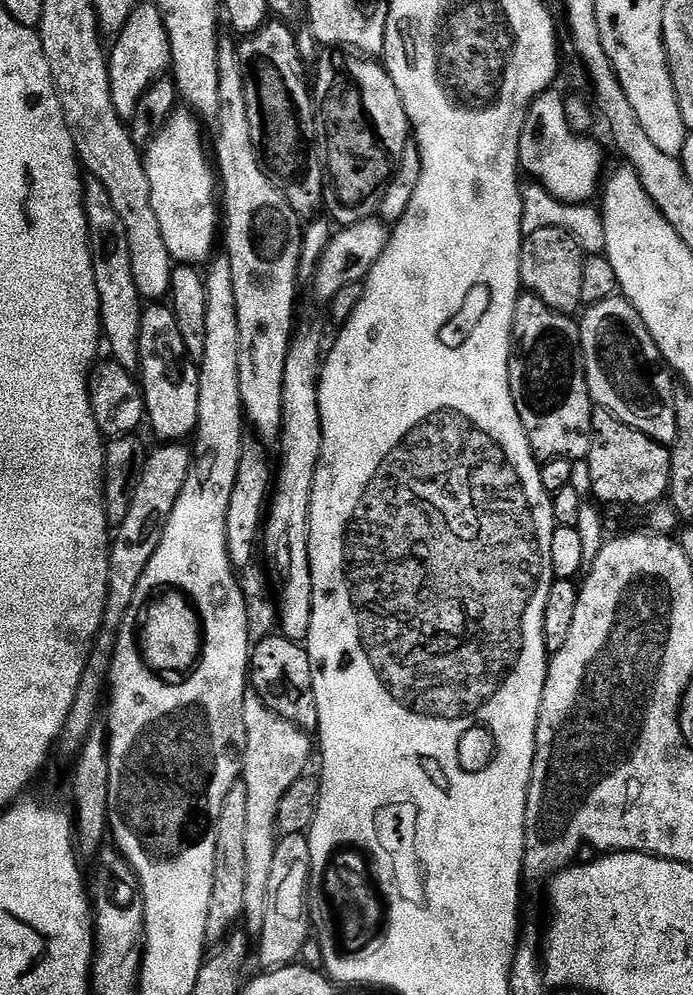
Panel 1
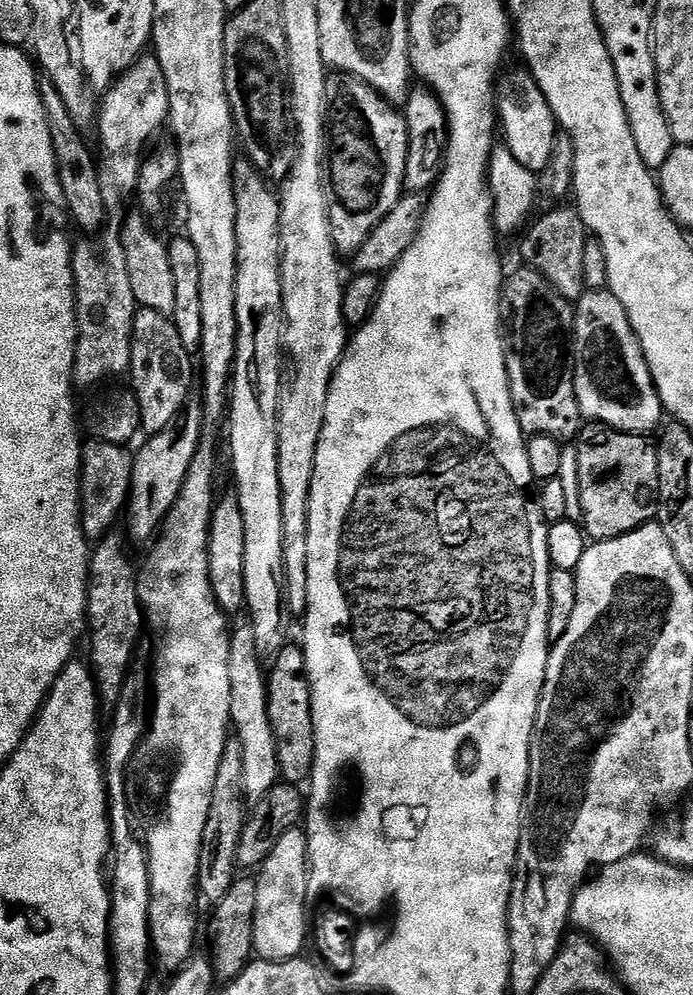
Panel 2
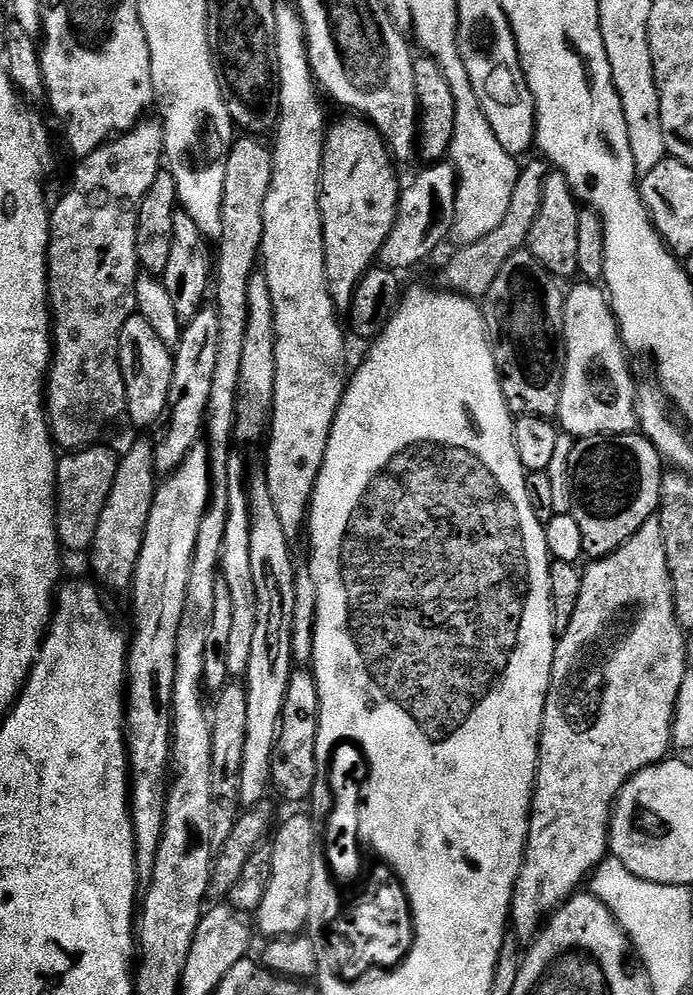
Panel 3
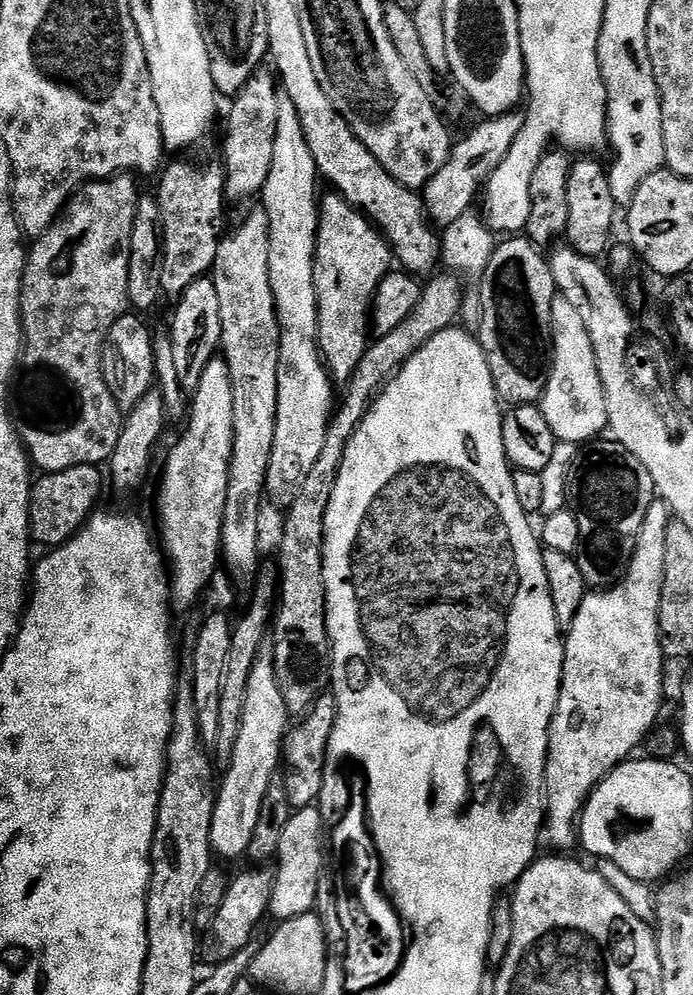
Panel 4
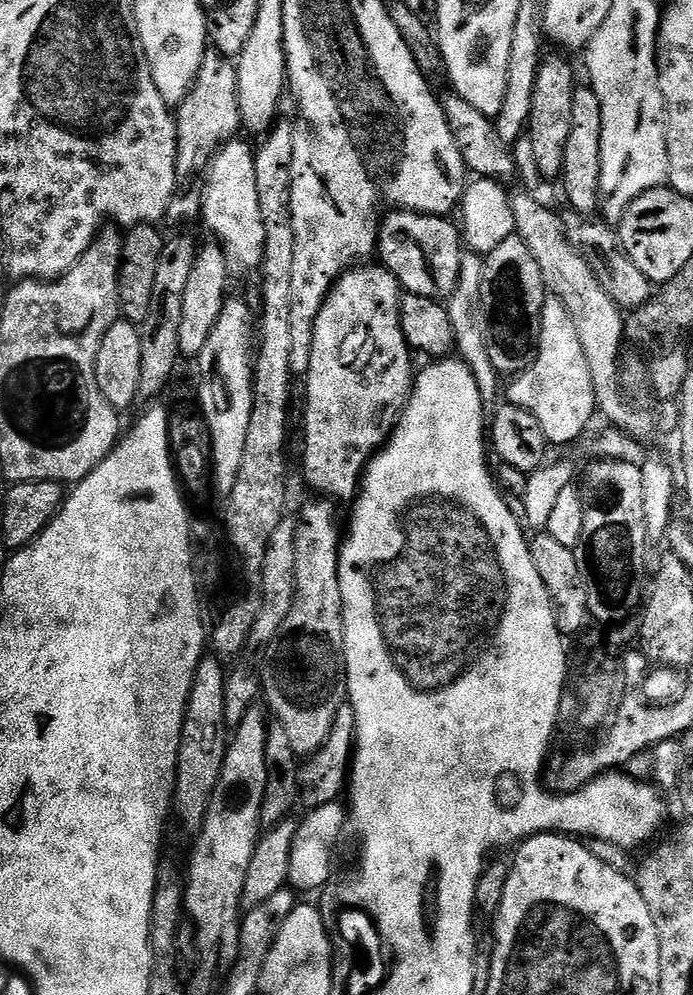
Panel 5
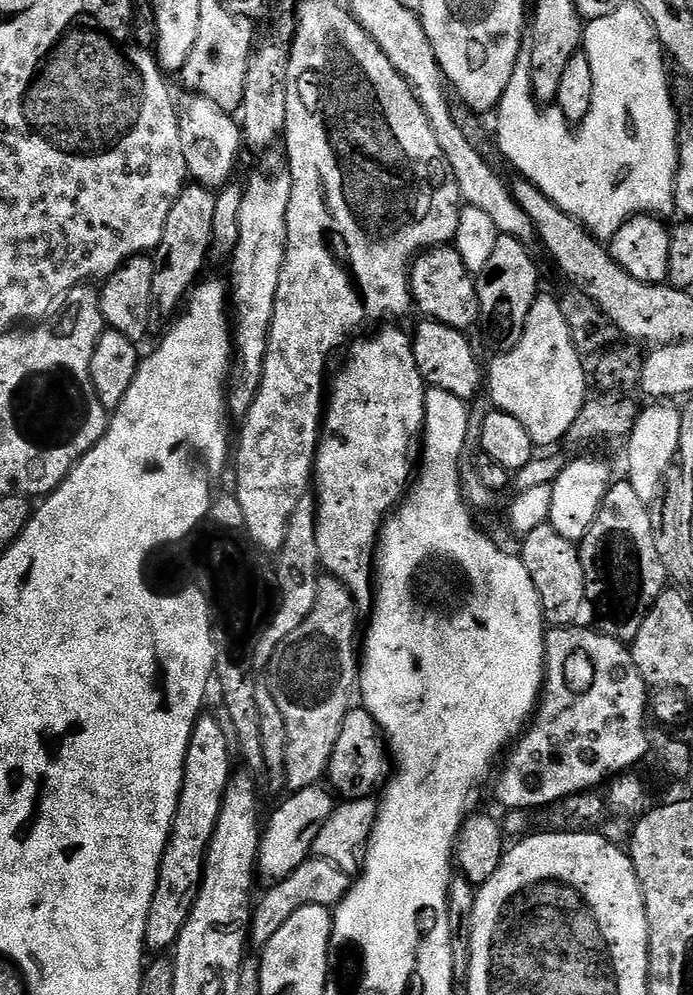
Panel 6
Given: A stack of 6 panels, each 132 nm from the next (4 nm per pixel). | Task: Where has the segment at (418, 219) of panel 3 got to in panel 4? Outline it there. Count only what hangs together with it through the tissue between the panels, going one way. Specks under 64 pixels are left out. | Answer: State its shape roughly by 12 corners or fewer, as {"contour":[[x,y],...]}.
{"contour":[[513,110],[481,119],[422,190],[443,230],[473,211],[524,125]]}

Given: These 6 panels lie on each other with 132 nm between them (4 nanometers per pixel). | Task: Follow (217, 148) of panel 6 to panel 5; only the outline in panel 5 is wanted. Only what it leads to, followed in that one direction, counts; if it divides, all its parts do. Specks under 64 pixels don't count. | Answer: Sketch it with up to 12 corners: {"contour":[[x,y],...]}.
{"contour":[[225,144],[204,182],[202,224],[233,277],[259,273],[266,226],[256,154]]}

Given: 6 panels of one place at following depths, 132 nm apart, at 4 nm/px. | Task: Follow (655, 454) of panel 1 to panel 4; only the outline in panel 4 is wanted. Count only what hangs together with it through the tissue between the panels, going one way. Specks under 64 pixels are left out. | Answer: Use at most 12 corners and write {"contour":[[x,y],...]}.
{"contour":[[611,438],[568,473],[574,555],[589,589],[624,579],[655,499]]}

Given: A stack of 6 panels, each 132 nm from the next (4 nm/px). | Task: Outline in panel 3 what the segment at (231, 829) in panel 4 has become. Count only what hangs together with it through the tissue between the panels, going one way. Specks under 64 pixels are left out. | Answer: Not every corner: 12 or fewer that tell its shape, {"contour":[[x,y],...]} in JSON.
{"contour":[[263,474],[247,485],[258,626],[239,803],[265,799],[294,671],[297,565]]}

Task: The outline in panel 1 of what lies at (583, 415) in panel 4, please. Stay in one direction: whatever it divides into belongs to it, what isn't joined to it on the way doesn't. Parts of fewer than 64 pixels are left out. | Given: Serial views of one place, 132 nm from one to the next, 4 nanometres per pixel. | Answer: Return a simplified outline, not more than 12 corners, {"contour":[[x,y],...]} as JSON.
{"contour":[[617,294],[578,323],[593,405],[665,446],[674,376]]}

